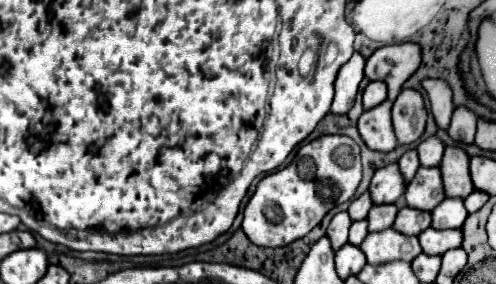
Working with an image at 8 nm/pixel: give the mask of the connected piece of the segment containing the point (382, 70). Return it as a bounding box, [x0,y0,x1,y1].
[364,42,422,102]

